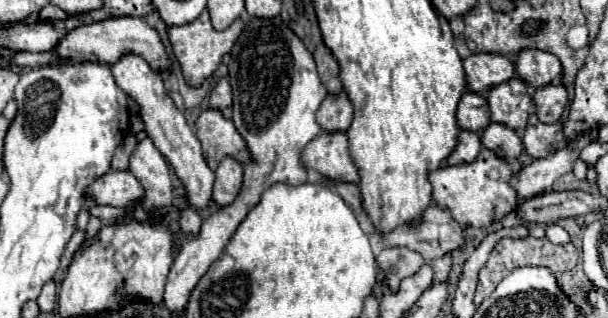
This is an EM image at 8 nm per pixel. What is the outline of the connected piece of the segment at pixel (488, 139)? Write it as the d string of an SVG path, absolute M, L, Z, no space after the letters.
M491 123L481 137L483 137L483 147L495 151L503 149L503 157L507 157L507 161L517 159L523 151L521 137L503 123Z

